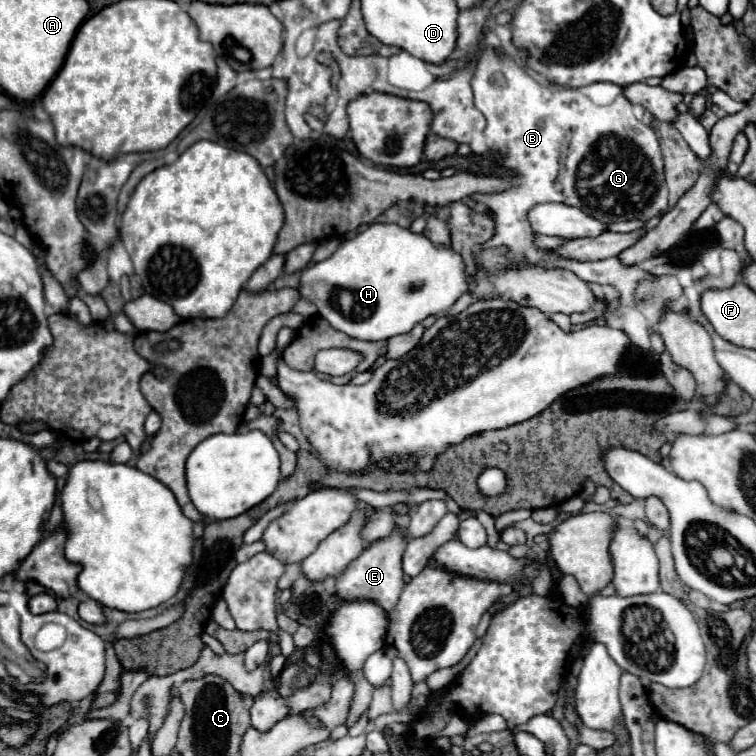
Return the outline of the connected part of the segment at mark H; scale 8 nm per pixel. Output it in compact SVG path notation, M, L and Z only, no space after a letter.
M373 223L353 239L345 241L329 259L303 269L299 293L313 301L319 315L337 331L363 341L383 341L409 333L415 323L421 323L429 315L445 313L471 287L463 267L461 255L447 247L435 247L425 235L415 235L399 225Z

